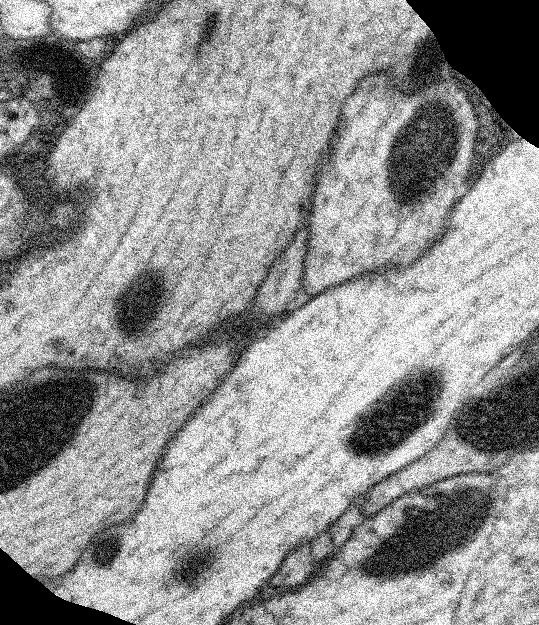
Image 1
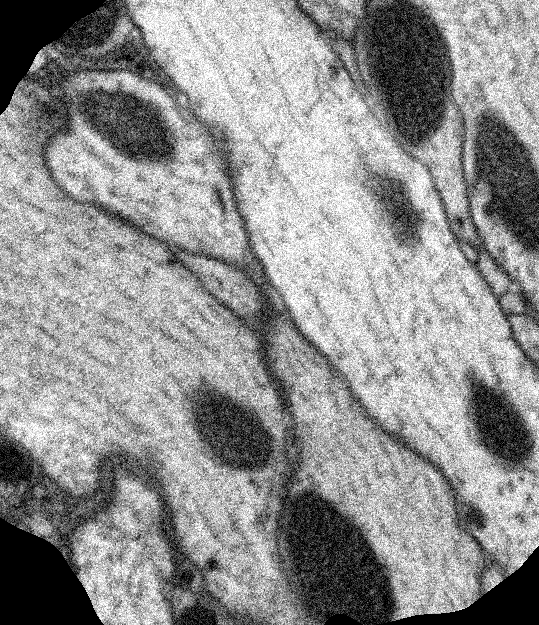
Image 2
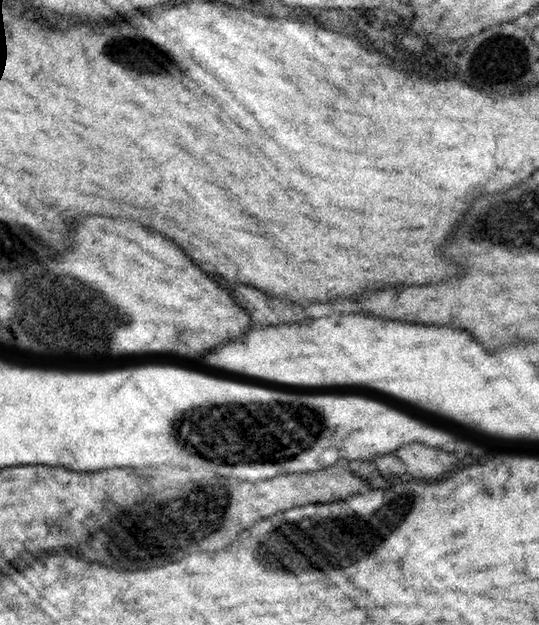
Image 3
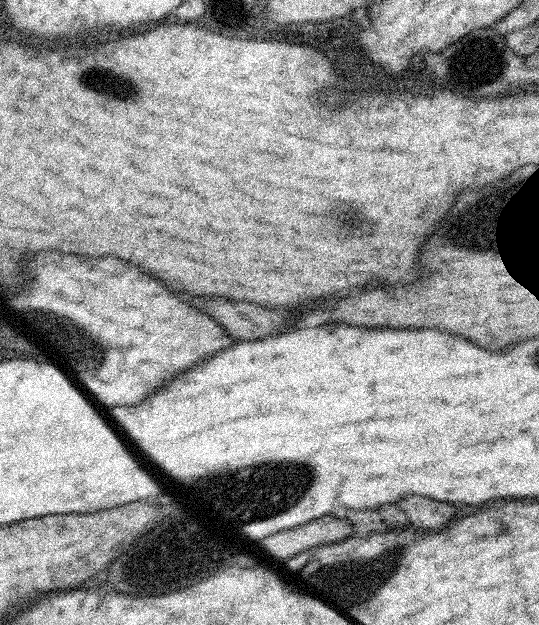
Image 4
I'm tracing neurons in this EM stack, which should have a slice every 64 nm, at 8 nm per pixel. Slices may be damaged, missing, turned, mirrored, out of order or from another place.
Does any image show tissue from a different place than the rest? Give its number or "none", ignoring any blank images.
none

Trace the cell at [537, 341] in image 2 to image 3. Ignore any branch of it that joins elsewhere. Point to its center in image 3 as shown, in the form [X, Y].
[419, 463]

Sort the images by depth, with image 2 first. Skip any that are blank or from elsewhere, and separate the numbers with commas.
2, 1, 4, 3

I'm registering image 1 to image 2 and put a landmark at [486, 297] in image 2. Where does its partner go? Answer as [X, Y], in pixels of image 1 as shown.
[324, 524]

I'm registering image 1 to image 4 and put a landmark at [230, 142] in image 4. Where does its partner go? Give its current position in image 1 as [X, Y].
[163, 168]

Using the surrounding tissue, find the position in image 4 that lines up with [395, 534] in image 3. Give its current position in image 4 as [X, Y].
[397, 577]

